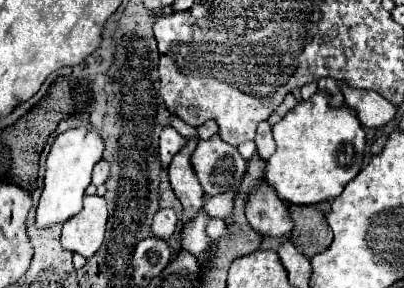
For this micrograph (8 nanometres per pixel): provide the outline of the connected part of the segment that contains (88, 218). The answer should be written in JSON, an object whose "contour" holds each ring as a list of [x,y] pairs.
{"contour":[[[85,195],[83,209],[63,223],[61,245],[89,259],[103,243],[105,223],[107,223],[105,199],[97,195]]]}

